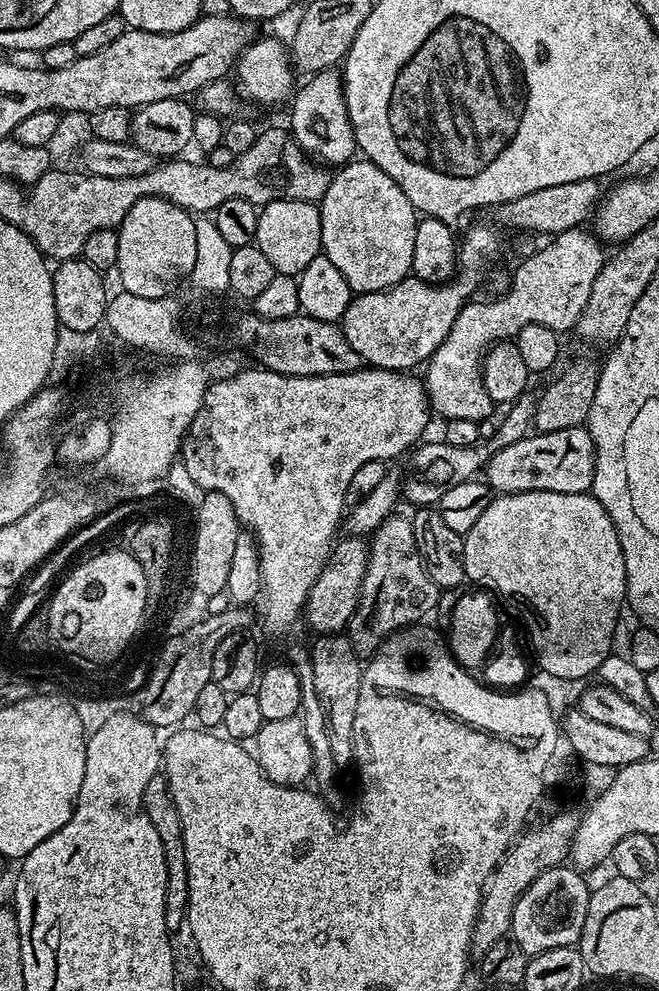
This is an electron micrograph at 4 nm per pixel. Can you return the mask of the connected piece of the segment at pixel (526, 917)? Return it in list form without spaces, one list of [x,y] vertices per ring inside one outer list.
[[[561,866],[546,870],[534,878],[534,882],[530,882],[528,889],[518,898],[511,939],[529,958],[558,946],[570,948],[579,945],[586,923],[589,893],[585,877],[575,867]]]

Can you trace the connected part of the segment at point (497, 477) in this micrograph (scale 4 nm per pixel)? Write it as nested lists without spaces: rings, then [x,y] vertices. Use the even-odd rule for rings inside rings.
[[[587,427],[553,432],[536,432],[522,437],[490,458],[482,471],[483,479],[493,493],[518,494],[530,490],[550,490],[558,494],[591,493],[596,477],[596,447]]]

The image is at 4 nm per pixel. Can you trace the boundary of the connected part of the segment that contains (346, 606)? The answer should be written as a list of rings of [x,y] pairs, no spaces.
[[[351,534],[331,545],[324,569],[318,574],[308,595],[306,620],[316,634],[340,634],[347,629],[360,602],[360,587],[368,565],[368,540]]]

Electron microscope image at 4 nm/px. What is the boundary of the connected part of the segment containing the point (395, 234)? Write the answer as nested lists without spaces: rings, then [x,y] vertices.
[[[363,158],[349,160],[347,164],[332,172],[332,181],[330,186],[326,186],[326,194],[318,202],[318,207],[322,222],[322,255],[330,258],[334,266],[338,266],[342,278],[346,278],[353,293],[386,290],[410,275],[418,213],[406,198],[406,194],[402,194],[398,182],[394,182],[394,178],[386,174],[386,170],[378,170],[378,166]]]

